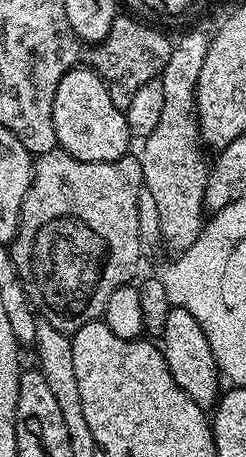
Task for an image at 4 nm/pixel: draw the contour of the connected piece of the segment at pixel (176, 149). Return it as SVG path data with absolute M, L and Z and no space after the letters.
M190 32L173 41L170 57L160 77L164 86L164 107L160 113L160 122L156 130L152 130L152 134L141 141L142 183L156 198L161 243L166 243L174 254L188 250L188 246L200 238L208 216L204 186L210 169L208 156L207 160L205 156L207 153L198 134L194 91L209 45L210 36L202 32Z

